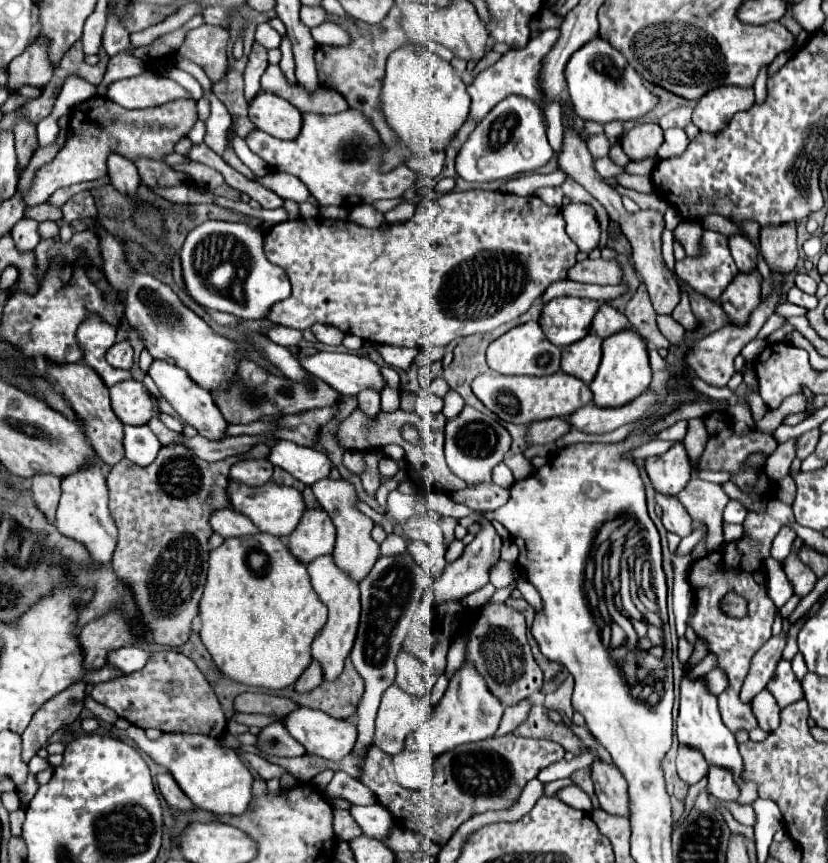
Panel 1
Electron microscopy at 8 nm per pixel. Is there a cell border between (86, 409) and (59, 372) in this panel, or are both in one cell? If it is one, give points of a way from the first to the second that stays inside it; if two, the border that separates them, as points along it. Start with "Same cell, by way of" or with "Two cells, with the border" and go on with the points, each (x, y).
Same cell, by way of (71, 393)

